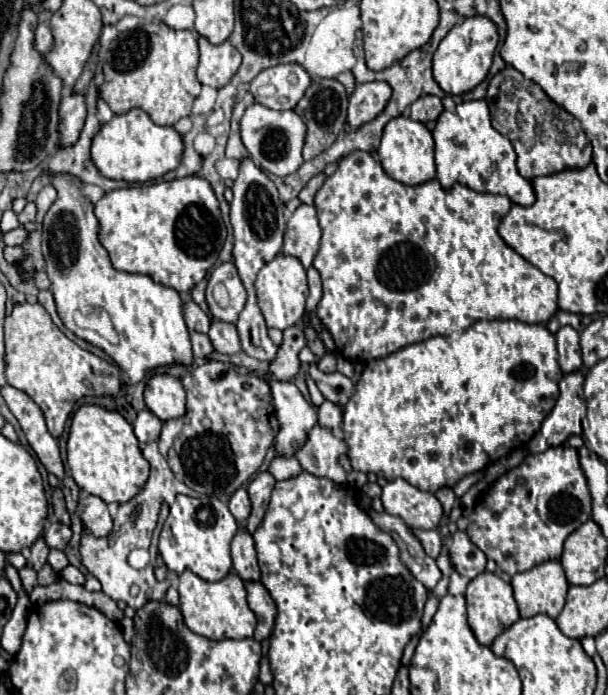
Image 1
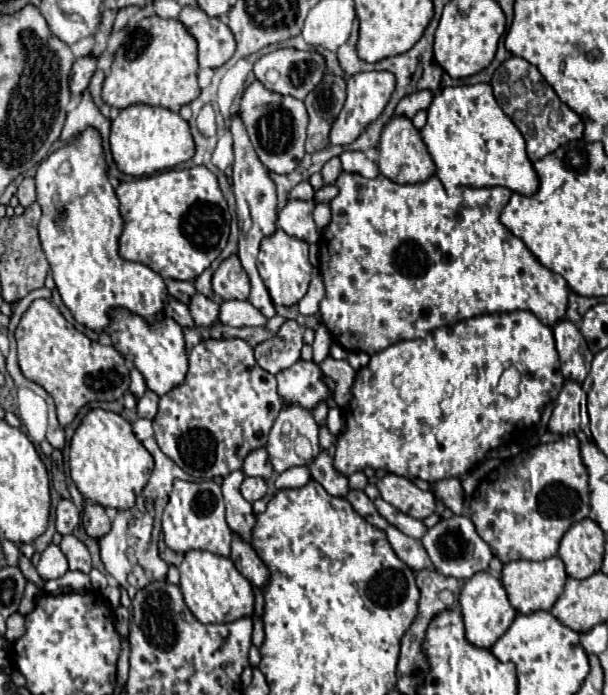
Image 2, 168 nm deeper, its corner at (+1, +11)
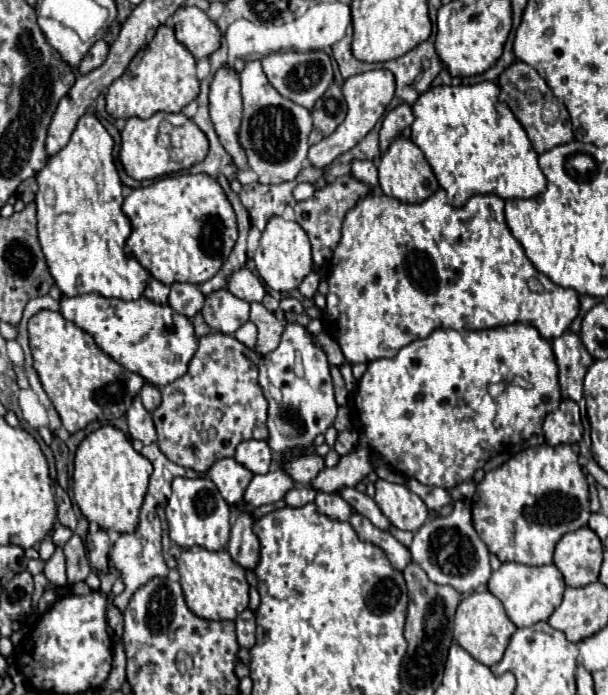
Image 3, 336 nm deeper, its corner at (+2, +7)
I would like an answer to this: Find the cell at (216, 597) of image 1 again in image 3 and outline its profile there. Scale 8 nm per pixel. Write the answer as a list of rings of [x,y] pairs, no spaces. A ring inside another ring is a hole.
[[[183,550],[179,556],[181,586],[185,602],[193,614],[205,620],[235,620],[249,604],[249,584],[245,580],[245,570],[229,556],[229,552],[209,552],[201,550]]]

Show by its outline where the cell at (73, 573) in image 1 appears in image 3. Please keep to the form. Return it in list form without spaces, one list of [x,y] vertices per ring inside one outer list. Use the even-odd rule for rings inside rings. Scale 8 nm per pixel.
[[[75,534],[65,546],[65,558],[67,558],[67,584],[73,586],[75,582],[83,582],[91,568],[89,568],[89,560],[87,560],[87,550],[85,550],[85,544],[83,540]]]

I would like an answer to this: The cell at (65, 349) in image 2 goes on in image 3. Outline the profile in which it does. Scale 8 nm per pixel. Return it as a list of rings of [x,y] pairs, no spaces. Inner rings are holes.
[[[41,310],[29,320],[29,344],[41,384],[71,434],[83,430],[93,420],[111,422],[123,416],[145,384],[139,374],[125,370],[111,356],[101,352],[87,332],[69,324],[59,312]]]

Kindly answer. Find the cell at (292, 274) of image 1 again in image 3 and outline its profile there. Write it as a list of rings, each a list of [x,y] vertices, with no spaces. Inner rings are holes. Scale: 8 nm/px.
[[[281,216],[269,218],[253,260],[255,260],[255,266],[261,274],[261,278],[265,280],[265,284],[279,292],[289,292],[289,290],[297,288],[301,284],[301,280],[313,270],[311,244],[309,244],[305,230],[295,220],[283,220]]]

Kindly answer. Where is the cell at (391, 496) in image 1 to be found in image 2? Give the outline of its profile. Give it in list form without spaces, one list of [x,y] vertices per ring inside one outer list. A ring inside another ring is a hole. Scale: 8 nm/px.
[[[386,474],[378,480],[380,496],[400,512],[424,520],[436,510],[436,498],[430,490],[420,490],[412,480],[396,474]]]

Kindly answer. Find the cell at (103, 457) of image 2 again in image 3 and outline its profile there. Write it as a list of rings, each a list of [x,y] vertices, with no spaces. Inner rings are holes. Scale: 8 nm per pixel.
[[[103,426],[91,432],[75,452],[73,494],[81,514],[95,522],[101,530],[115,530],[117,534],[135,532],[139,524],[139,510],[147,492],[153,466],[145,456],[133,450],[131,442],[115,426]]]

